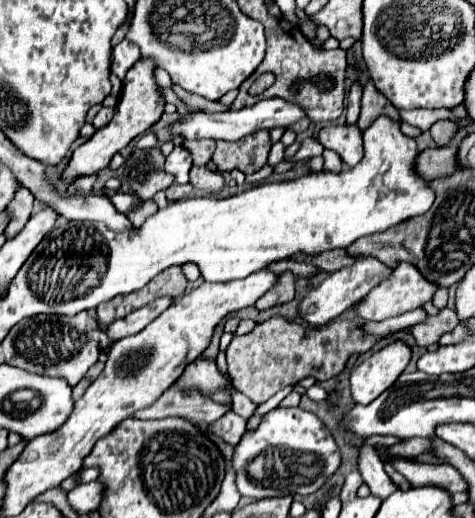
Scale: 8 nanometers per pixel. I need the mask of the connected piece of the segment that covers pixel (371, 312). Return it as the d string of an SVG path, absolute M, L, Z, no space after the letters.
M401 263L383 283L379 283L371 293L367 293L367 297L363 297L363 301L359 301L355 305L355 313L359 317L363 317L365 321L383 321L383 319L403 315L407 311L413 311L413 309L421 307L423 303L431 301L435 291L437 291L437 285L425 281L421 277L421 273L415 269L415 265Z

